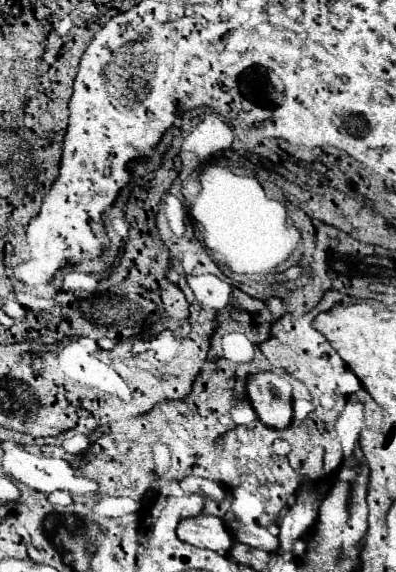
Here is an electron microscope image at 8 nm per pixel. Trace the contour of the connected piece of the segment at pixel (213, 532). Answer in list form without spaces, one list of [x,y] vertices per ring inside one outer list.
[[[198,513],[194,517],[184,517],[178,527],[176,535],[180,541],[194,545],[194,547],[204,547],[220,555],[228,551],[230,543],[234,543],[234,538],[230,537],[224,529],[224,523],[212,515]]]

